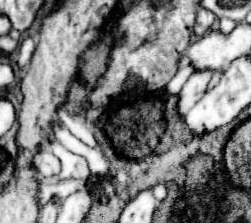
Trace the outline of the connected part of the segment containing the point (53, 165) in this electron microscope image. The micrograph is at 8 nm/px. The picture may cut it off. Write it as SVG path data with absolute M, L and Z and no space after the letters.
M39 151L35 155L35 169L37 169L39 177L45 179L45 181L51 179L51 177L59 177L61 175L59 159L53 153L49 153L49 151Z

